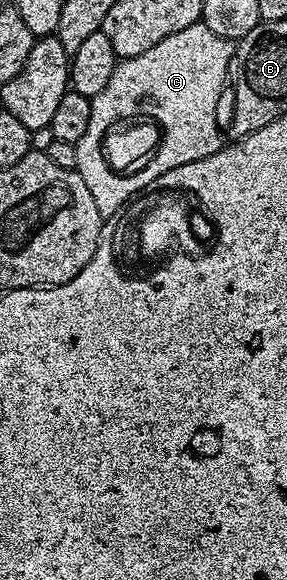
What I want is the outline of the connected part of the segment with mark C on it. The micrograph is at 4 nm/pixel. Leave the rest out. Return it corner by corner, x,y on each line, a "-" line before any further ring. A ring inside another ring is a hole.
197,23
190,27
182,27
182,31
174,31
174,35
166,35
166,39
162,39
162,43
154,43
154,47
150,47
150,51
142,51
142,55
134,55
133,57
117,60
114,67
114,75
110,75
110,80
106,82
106,87
102,87
102,91
98,91
98,95
91,98
90,123
86,126
86,135
82,135
82,139
75,144
76,154
78,155
78,163
75,170
82,175
86,187
90,187
90,195
94,195
94,204
98,206
101,217
107,219
115,215
119,209
124,208
126,203
131,202
133,198
143,193
144,188
151,181
158,179
158,175
162,175
174,167
182,167
182,163
194,163
198,159
206,159
206,155
214,155
219,151
222,147
222,140
220,141
222,129
221,126
220,129
216,126
216,108
220,105
220,92
223,89
225,92
226,82
230,77
233,52
233,42
226,40
222,35
214,35
214,31
210,31
210,27
-
136,113
156,113
156,117
160,117
160,125
164,125
164,145
160,145
160,153
156,153
156,161
152,161
152,165
148,165
148,173
140,173
140,177
136,177
136,173
132,173
132,177
120,177
120,173
112,173
112,169
108,169
108,165
104,165
104,157
100,157
100,133
104,133
104,129
108,129
108,125
112,125
112,121
120,121
120,117
136,117

